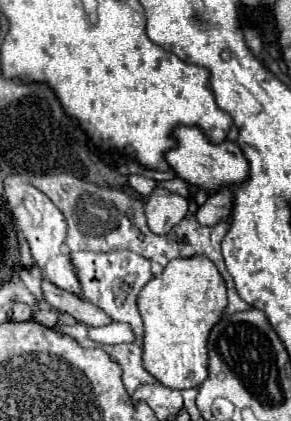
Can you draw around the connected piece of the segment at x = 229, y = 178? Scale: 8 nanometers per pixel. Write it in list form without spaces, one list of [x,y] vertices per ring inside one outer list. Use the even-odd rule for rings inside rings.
[[[179,126],[175,128],[175,138],[177,138],[177,148],[169,150],[165,154],[169,166],[177,172],[179,178],[189,182],[191,186],[205,190],[207,194],[215,194],[221,186],[233,186],[241,184],[249,176],[249,162],[243,156],[243,150],[235,142],[223,142],[221,146],[215,146],[203,136],[203,132],[195,126]]]

